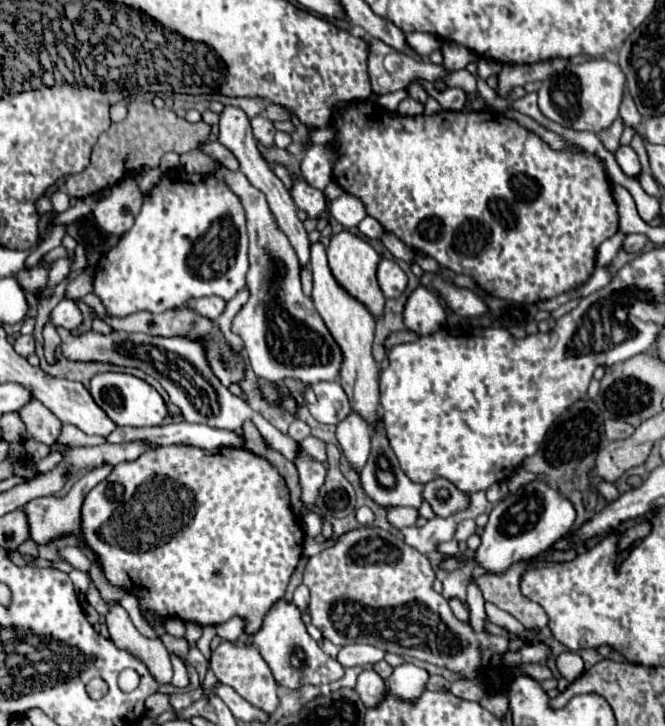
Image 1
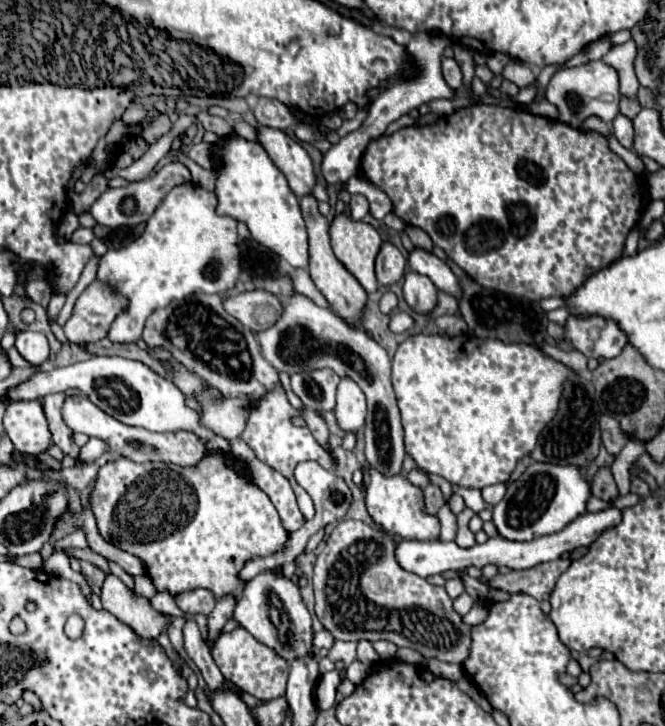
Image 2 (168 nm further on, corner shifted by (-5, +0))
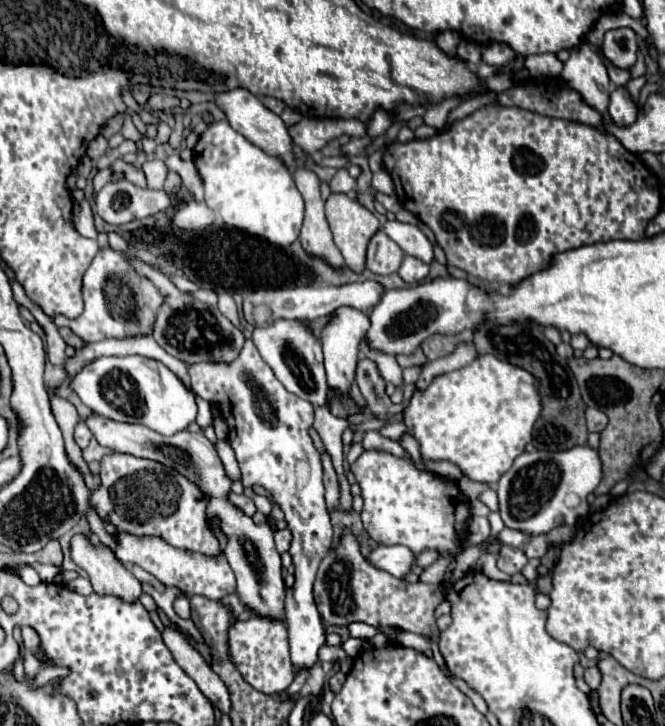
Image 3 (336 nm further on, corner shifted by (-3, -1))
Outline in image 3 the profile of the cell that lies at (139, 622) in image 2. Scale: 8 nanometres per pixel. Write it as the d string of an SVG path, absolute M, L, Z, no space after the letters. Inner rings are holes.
M75 535L71 541L71 557L87 571L95 593L123 597L123 601L141 599L141 583L117 561L117 557L107 547L95 549L85 535Z

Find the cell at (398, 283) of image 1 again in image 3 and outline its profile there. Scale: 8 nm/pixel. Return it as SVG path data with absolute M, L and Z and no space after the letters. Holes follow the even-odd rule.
M377 231L367 249L367 269L377 275L393 275L399 271L405 253L383 231Z

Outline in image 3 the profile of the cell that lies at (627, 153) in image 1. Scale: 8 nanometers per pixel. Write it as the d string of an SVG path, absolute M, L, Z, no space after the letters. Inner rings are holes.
M619 87L611 93L609 115L617 127L627 127L637 119L637 105L631 101L625 87Z

